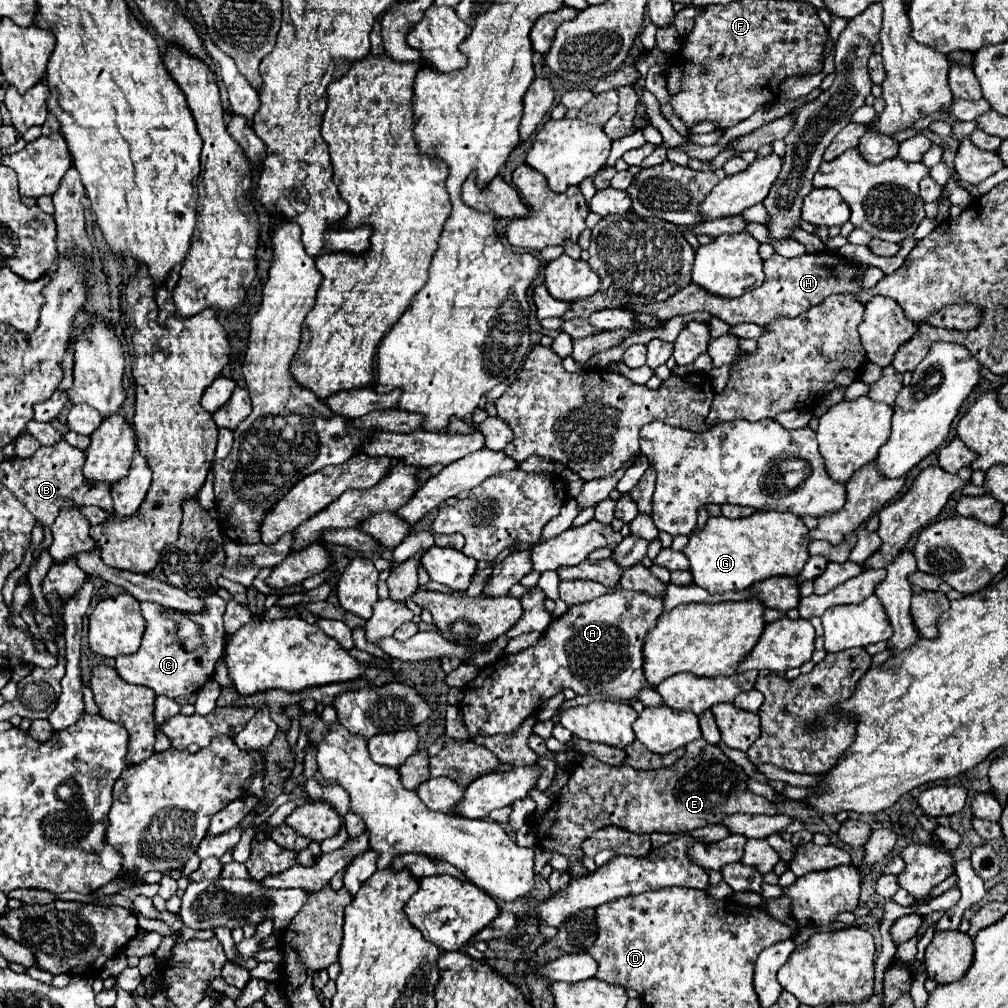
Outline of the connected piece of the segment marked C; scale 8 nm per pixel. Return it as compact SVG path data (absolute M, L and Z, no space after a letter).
M209 594L203 598L203 610L201 612L187 612L189 619L202 629L203 644L195 650L185 650L181 642L177 640L177 624L173 618L165 616L169 608L157 604L157 602L141 602L143 618L147 620L147 630L141 642L141 648L131 656L117 656L115 658L115 670L119 676L129 684L139 684L151 688L155 694L163 694L167 698L179 698L197 692L213 674L217 660L223 654L225 646L225 630L223 630L223 612L225 612L225 600L221 600L217 594Z

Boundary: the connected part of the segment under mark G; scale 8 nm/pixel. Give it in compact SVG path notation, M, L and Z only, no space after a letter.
M755 512L749 518L729 520L725 516L709 516L707 526L699 534L689 536L689 544L683 554L691 562L693 582L705 588L709 594L723 594L727 590L747 590L759 580L773 576L797 576L809 558L809 528L803 520L791 512Z

